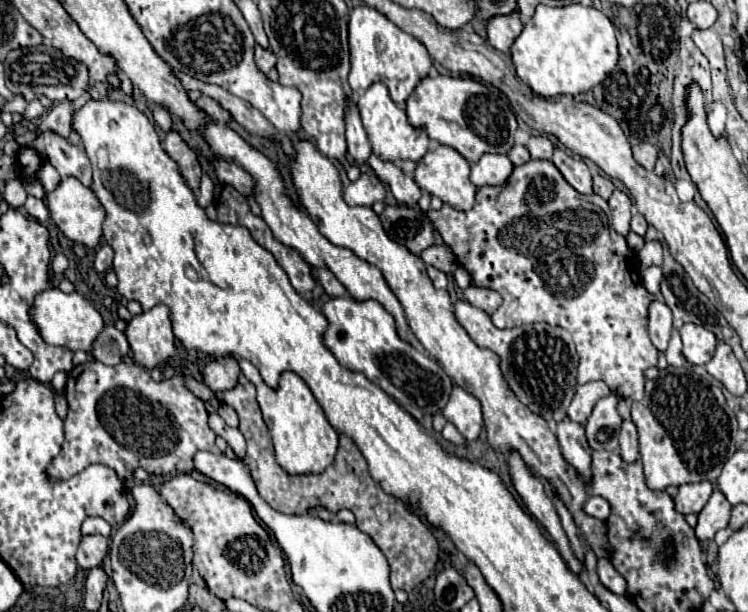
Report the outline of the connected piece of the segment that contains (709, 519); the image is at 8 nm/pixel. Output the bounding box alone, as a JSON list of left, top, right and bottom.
[696,491,732,541]

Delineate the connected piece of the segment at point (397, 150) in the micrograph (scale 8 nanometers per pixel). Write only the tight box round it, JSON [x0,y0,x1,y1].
[356,81,428,161]

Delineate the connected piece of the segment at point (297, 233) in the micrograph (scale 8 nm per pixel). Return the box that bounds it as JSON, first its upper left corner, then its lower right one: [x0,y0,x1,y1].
[204,125,414,343]

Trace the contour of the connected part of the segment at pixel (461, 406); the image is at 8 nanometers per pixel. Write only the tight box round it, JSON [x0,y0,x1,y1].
[444,383,482,439]

